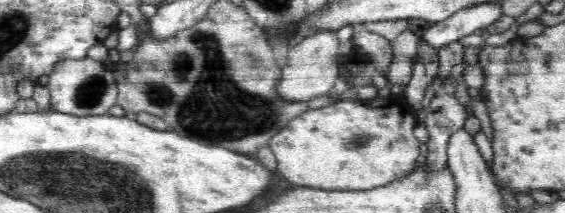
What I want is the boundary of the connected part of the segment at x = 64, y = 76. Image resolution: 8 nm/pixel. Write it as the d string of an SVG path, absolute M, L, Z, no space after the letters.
M86 58L62 60L43 81L50 93L51 108L55 112L73 116L97 116L107 114L110 107L117 105L118 91L112 72L103 62Z

